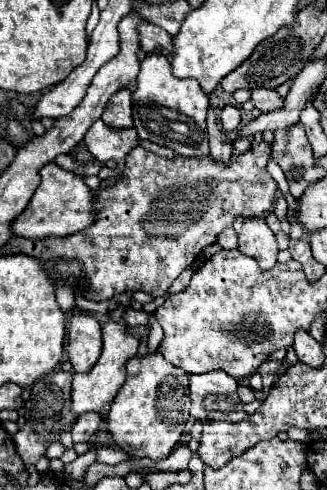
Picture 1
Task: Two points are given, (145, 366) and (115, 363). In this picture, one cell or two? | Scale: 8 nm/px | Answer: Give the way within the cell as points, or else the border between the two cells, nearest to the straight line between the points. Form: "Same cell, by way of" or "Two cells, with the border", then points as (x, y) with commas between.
Two cells, with the border (112, 401), (116, 397), (116, 394), (119, 392), (121, 385), (123, 385), (123, 383), (125, 382), (126, 364), (133, 357), (138, 356)

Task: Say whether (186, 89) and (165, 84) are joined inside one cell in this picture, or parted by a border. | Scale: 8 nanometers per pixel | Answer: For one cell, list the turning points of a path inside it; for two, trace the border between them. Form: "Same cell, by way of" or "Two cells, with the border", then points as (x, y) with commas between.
Same cell, by way of (175, 85)

